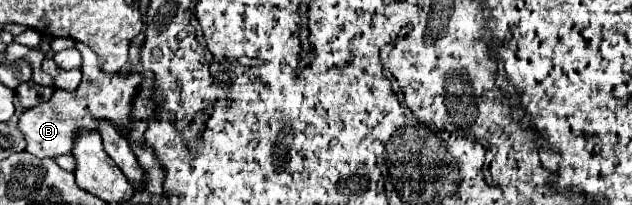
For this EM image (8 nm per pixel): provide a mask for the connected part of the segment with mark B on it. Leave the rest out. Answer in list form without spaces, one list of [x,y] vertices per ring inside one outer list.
[[[76,41],[75,46],[81,56],[85,56],[83,80],[81,80],[79,88],[73,92],[55,90],[47,102],[43,102],[41,106],[33,106],[33,108],[25,110],[17,122],[21,134],[25,136],[25,144],[27,144],[25,150],[37,158],[47,158],[47,156],[55,158],[59,154],[71,154],[71,142],[73,142],[75,132],[79,128],[95,130],[97,118],[111,120],[117,130],[129,126],[131,102],[133,102],[133,96],[137,94],[137,88],[141,84],[141,76],[137,76],[137,74],[127,76],[127,78],[117,76],[117,74],[109,76],[109,74],[101,72],[99,58],[87,46],[83,46],[78,41]]]

